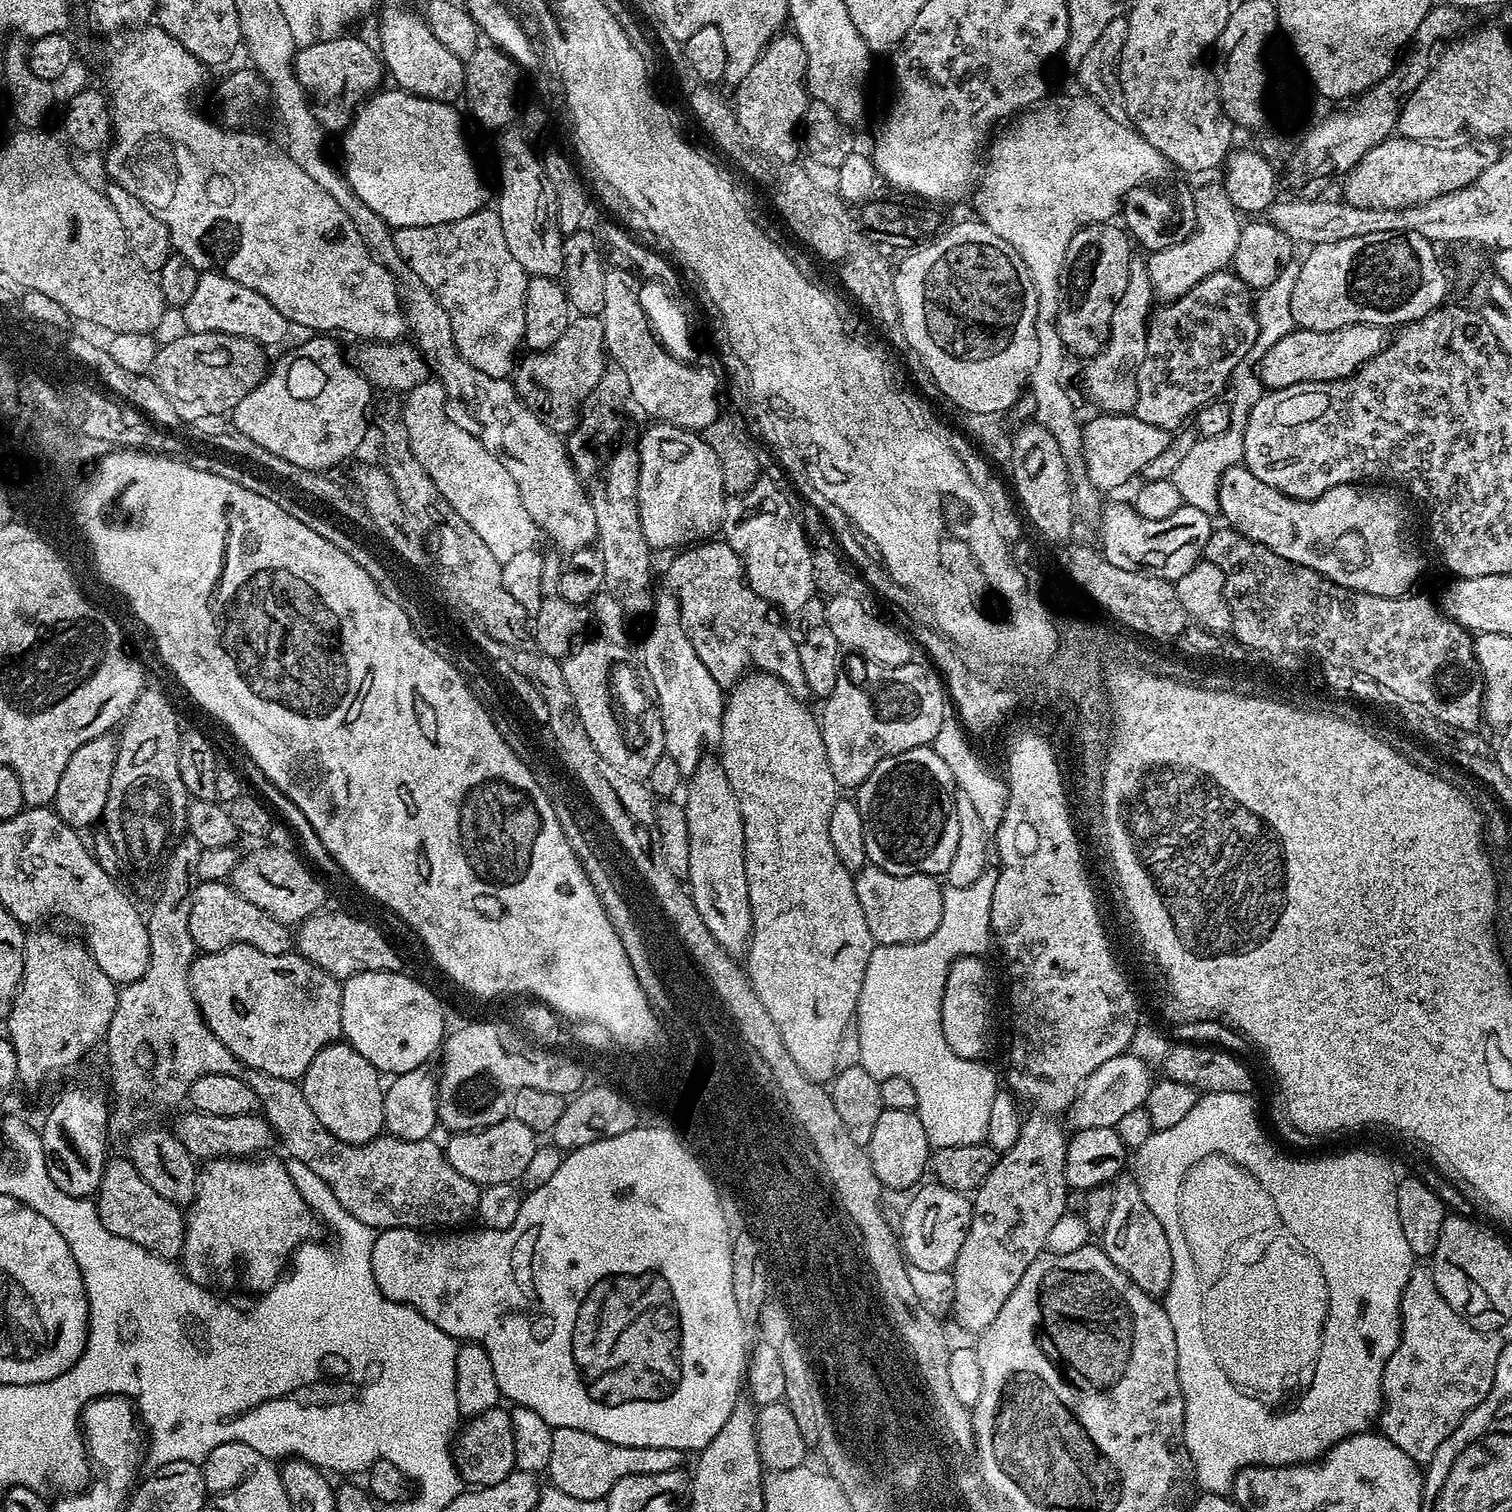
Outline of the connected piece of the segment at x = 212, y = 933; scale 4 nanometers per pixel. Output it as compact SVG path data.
M218 880L200 882L192 891L189 908L190 938L194 938L201 953L226 950L235 944L249 944L262 950L262 954L286 954L293 951L293 933L270 914L258 910L254 902L246 902L246 898L232 889L231 883Z

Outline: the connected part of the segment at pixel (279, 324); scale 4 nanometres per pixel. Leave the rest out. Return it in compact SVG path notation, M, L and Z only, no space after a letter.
M201 272L198 286L190 302L182 309L184 328L189 332L221 332L253 340L255 344L276 344L290 331L286 317L278 314L274 306L262 294L226 278L220 272Z

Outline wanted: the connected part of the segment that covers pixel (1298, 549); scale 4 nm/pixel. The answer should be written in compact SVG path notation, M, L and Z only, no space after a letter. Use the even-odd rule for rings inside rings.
M1237 466L1220 479L1219 515L1227 527L1266 546L1278 558L1310 566L1338 586L1375 596L1406 596L1415 589L1424 560L1408 533L1403 502L1384 488L1357 482L1334 486L1313 500L1292 500L1258 482L1248 468Z

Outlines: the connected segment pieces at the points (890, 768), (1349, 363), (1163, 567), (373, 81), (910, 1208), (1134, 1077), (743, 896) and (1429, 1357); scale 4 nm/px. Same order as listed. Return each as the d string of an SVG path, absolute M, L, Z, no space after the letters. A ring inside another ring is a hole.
M931 746L902 750L902 754L882 758L882 762L878 762L878 766L874 766L874 770L870 770L868 777L855 789L854 799L862 814L869 865L895 876L926 874L940 878L947 874L950 862L954 862L954 850L958 850L958 810L950 766L938 758Z
M1355 324L1354 326L1342 326L1338 330L1310 330L1309 328L1296 328L1286 338L1278 338L1274 346L1270 346L1258 360L1258 375L1260 383L1265 389L1275 390L1294 386L1302 382L1330 382L1331 380L1341 380L1347 376L1354 376L1359 372L1360 367L1369 364L1372 359L1379 354L1386 343L1385 329L1374 324Z
M1131 503L1106 504L1103 505L1104 513L1100 516L1100 543L1098 544L1102 549L1104 559L1116 567L1121 567L1122 570L1144 571L1149 576L1157 576L1160 579L1174 582L1178 578L1182 578L1182 574L1186 574L1186 570L1190 570L1196 565L1196 561L1203 557L1206 542L1214 531L1213 517L1202 510L1194 510L1194 506L1189 504L1184 504L1168 518L1153 521L1141 517Z
M341 34L332 40L320 40L317 44L303 45L296 53L292 69L296 71L298 82L309 89L322 85L324 78L332 77L336 71L342 77L343 87L340 94L335 96L335 102L356 106L367 100L381 87L380 79L385 79L386 69L379 51L373 45L371 48L366 41L348 35Z
M935 1182L926 1184L911 1193L912 1201L904 1208L900 1228L898 1224L898 1243L909 1265L920 1270L947 1272L958 1258L962 1242L966 1242L972 1221L972 1200L953 1188Z
M1125 1054L1110 1058L1110 1062L1102 1062L1094 1074L1090 1074L1086 1083L1077 1091L1076 1099L1070 1107L1072 1128L1115 1128L1116 1124L1130 1110L1144 1107L1144 1102L1154 1083L1153 1069L1145 1060Z
M711 754L701 756L698 766L687 777L686 790L687 786L688 793L682 799L682 807L690 838L690 866L686 877L688 888L692 891L690 903L698 910L698 914L702 914L702 922L706 922L706 930L714 934L718 946L733 954L747 953L748 942L752 938L752 915L750 890L746 886L746 838L738 798L730 786L730 778L726 778L726 770L722 770L719 759Z
M1413 1267L1400 1303L1400 1341L1382 1374L1384 1398L1378 1428L1383 1436L1417 1464L1427 1465L1462 1418L1490 1394L1494 1370L1505 1346L1498 1337L1479 1332L1453 1310L1438 1294L1431 1267Z

